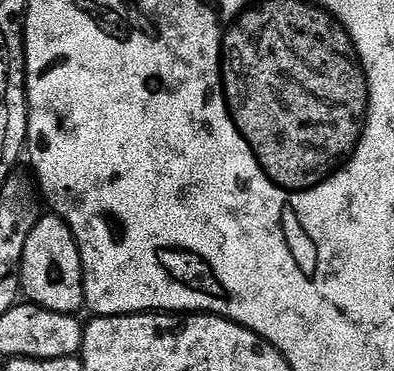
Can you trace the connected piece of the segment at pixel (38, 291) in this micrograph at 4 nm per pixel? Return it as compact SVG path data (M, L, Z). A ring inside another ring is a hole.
M54 214L40 215L27 234L23 261L19 267L21 292L30 303L46 308L48 312L78 313L84 307L83 263L79 243L61 217Z

